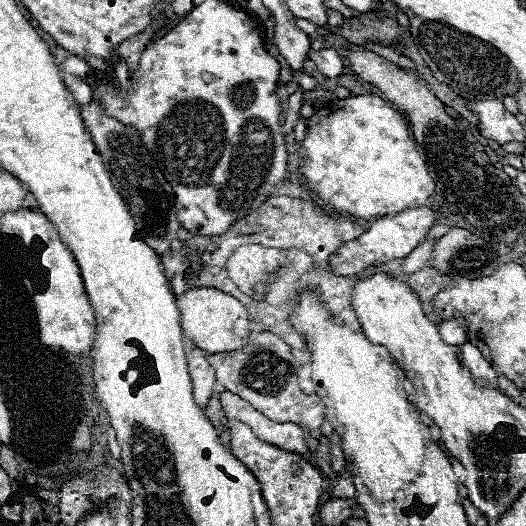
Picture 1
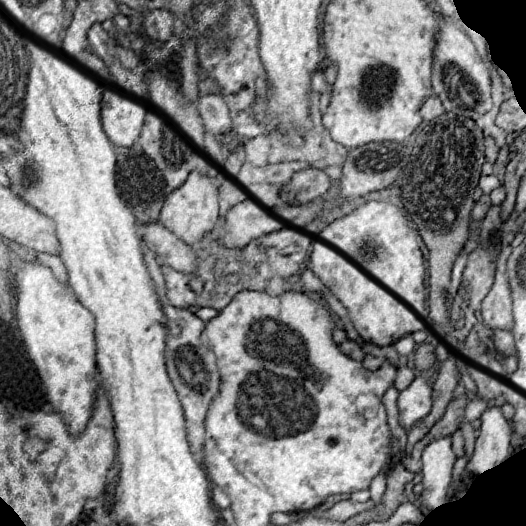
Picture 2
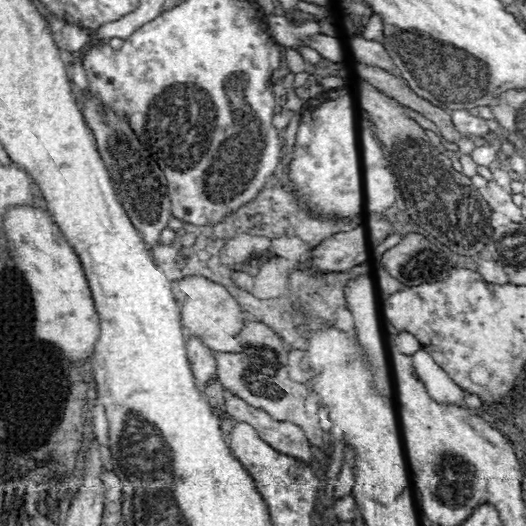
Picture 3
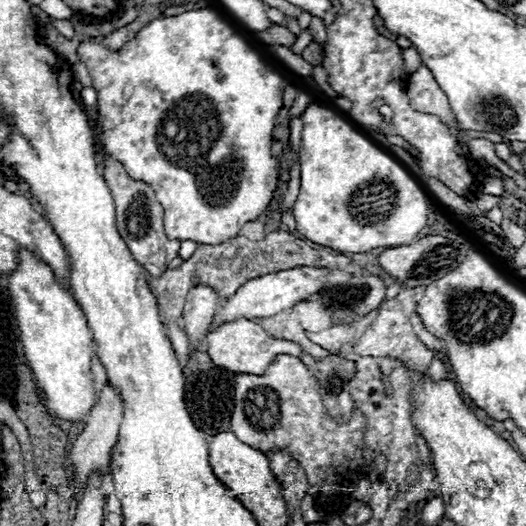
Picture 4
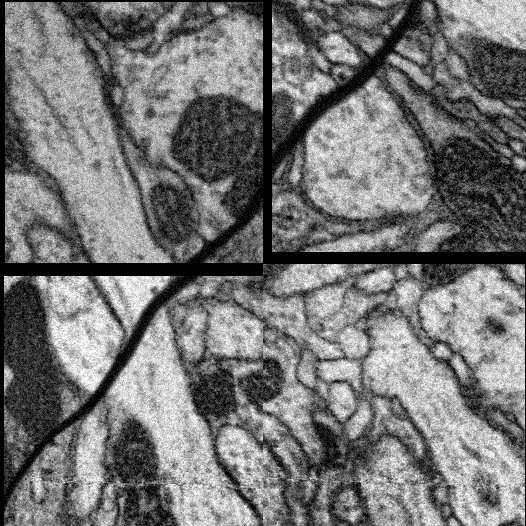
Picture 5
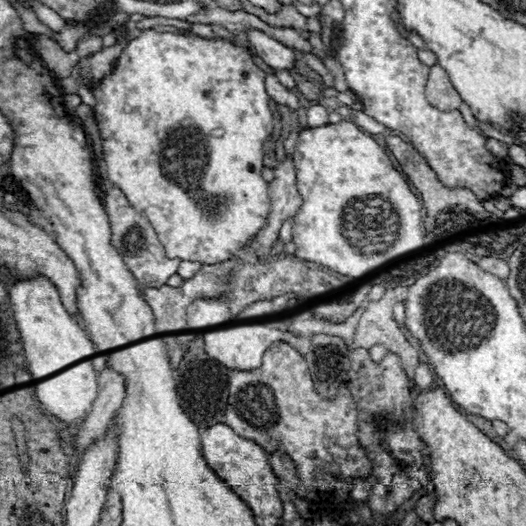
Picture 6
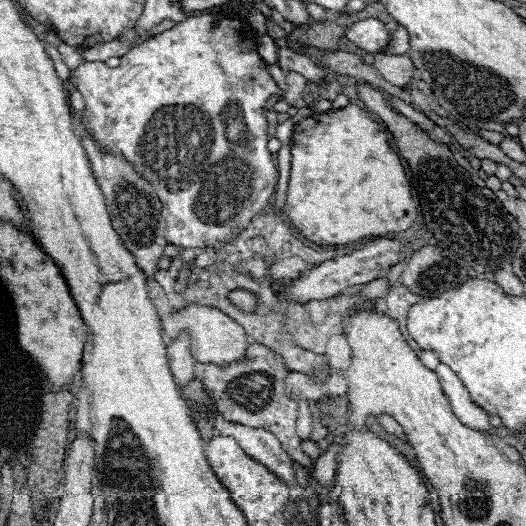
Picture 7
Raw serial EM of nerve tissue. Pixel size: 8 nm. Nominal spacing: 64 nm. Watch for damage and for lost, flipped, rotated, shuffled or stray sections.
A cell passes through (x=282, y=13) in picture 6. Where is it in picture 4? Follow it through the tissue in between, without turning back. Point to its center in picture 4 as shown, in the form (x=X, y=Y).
(x=276, y=35)

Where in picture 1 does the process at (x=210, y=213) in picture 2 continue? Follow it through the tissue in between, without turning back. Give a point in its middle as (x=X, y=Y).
(x=216, y=322)

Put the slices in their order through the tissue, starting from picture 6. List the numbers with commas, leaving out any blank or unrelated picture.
6, 4, 2, 5, 7, 3, 1

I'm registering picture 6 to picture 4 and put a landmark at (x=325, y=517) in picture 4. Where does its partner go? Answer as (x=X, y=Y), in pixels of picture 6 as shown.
(x=318, y=514)

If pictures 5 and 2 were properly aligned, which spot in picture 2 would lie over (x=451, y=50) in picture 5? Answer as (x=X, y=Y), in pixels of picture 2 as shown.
(x=499, y=319)

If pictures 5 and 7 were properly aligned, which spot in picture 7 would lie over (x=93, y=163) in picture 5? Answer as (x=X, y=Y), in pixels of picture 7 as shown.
(x=57, y=171)

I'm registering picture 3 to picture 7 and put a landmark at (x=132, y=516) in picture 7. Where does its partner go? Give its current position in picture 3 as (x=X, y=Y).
(x=151, y=507)

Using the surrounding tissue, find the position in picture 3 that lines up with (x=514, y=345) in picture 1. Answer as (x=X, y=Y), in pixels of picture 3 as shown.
(x=472, y=352)

